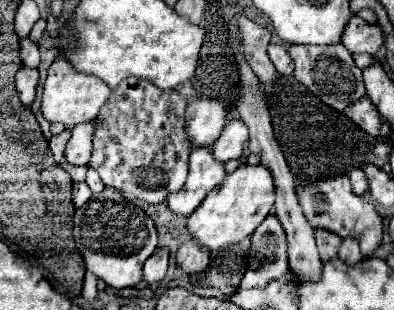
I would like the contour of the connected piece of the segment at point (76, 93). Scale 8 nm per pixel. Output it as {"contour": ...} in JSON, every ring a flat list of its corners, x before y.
{"contour":[[60,55,48,69,48,79,44,83,40,111,48,123,60,123,64,127,74,127,78,123,96,119,102,105,108,101,110,93,112,93,112,89,102,79,74,71,72,65]]}

